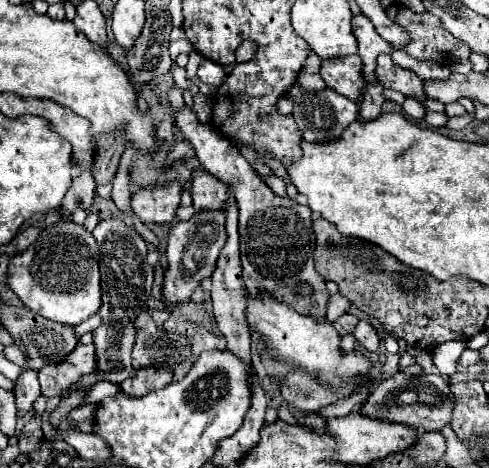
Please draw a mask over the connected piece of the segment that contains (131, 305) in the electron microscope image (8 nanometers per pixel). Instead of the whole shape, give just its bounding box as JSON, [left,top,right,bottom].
[92,219,154,383]

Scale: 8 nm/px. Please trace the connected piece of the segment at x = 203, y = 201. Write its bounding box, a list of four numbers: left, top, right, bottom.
[192,167,228,211]

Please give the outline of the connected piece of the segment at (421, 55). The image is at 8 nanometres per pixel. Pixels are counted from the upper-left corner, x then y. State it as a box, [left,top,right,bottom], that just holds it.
[386,3,470,63]

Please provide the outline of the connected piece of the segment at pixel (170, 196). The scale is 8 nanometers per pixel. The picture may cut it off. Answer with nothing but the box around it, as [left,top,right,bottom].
[132,185,180,223]

